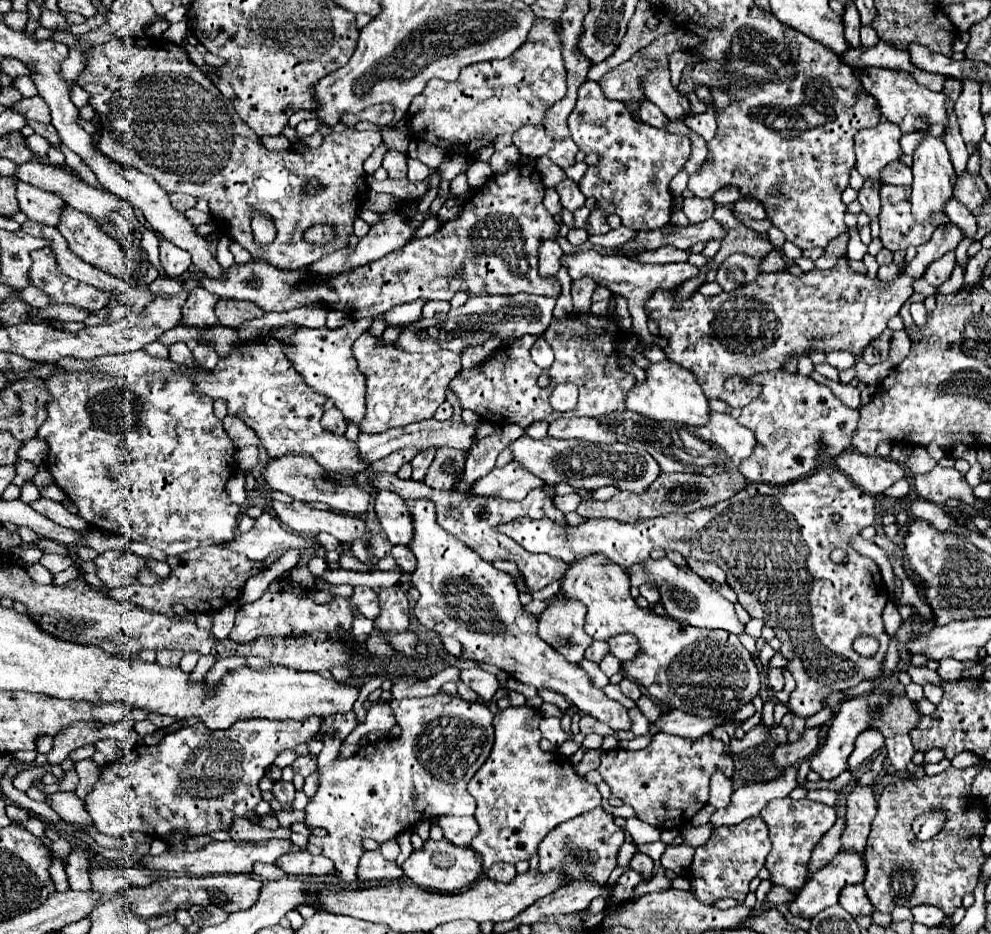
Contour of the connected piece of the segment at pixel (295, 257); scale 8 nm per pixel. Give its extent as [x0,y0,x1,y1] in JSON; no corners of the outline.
[77,37,379,269]

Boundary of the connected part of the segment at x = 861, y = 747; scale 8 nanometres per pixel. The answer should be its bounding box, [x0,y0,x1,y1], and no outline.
[848,729,883,771]

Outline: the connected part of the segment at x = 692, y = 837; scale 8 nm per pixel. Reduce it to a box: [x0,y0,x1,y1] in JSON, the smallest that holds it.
[681,823,713,847]

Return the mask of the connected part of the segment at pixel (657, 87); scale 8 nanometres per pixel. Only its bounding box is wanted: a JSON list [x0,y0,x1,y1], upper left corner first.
[643,66,689,121]

